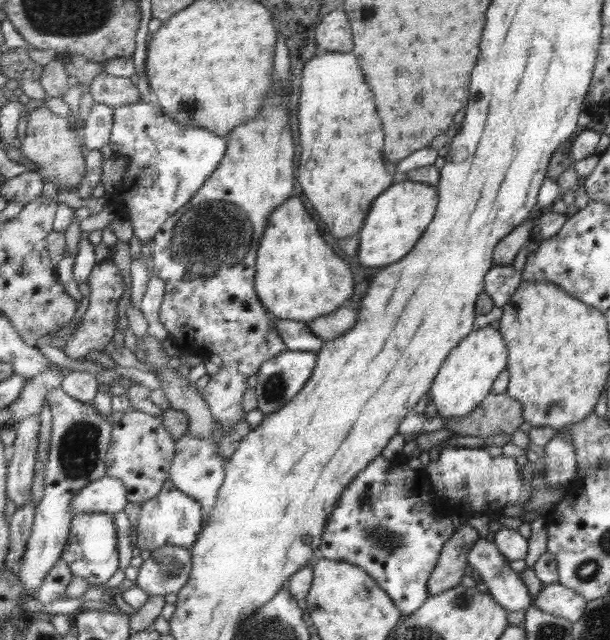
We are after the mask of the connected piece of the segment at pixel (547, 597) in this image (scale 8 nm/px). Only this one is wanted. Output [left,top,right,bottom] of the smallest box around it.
[532,581,586,624]

